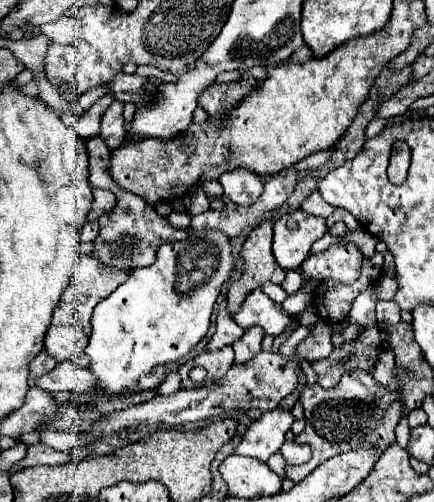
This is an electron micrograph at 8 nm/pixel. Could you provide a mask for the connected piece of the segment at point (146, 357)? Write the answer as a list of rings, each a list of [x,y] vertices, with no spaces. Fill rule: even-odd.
[[[199,231],[195,237],[189,235],[183,241],[159,245],[153,265],[133,271],[133,275],[129,275],[123,285],[119,285],[95,307],[91,319],[93,333],[85,353],[91,357],[89,369],[95,373],[99,387],[105,389],[105,395],[113,395],[123,391],[123,387],[137,385],[139,377],[151,373],[157,365],[183,359],[205,337],[211,323],[213,305],[221,293],[223,283],[235,269],[235,257],[231,253],[233,239],[229,239],[223,231]]]

